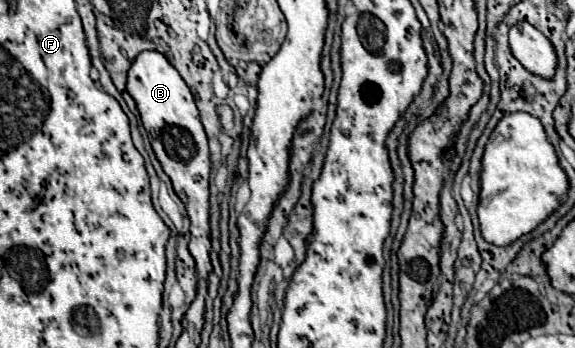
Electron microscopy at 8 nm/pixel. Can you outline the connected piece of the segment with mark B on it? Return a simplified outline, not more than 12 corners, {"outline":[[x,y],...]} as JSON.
{"outline":[[157,50],[127,74],[161,168],[191,220],[203,326],[209,146],[193,94]]}

